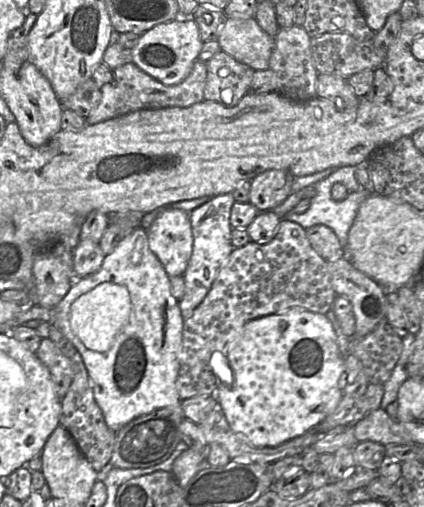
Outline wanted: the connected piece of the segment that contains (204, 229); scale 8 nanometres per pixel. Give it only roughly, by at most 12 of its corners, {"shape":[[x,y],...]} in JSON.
{"shape":[[232,194],[189,213],[193,250],[178,300],[183,320],[204,300],[234,249]]}

